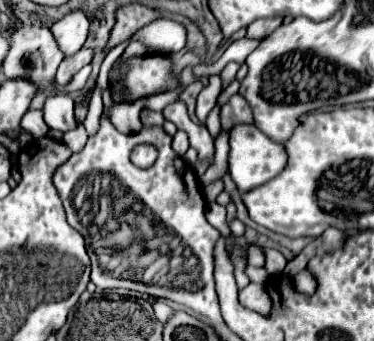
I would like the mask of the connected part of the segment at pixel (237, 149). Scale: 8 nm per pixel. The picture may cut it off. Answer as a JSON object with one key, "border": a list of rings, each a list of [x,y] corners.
{"border":[[[238,124],[230,130],[230,152],[228,152],[228,172],[238,186],[240,192],[248,192],[262,182],[272,180],[278,176],[286,166],[286,150],[282,144],[270,140],[252,124]]]}

